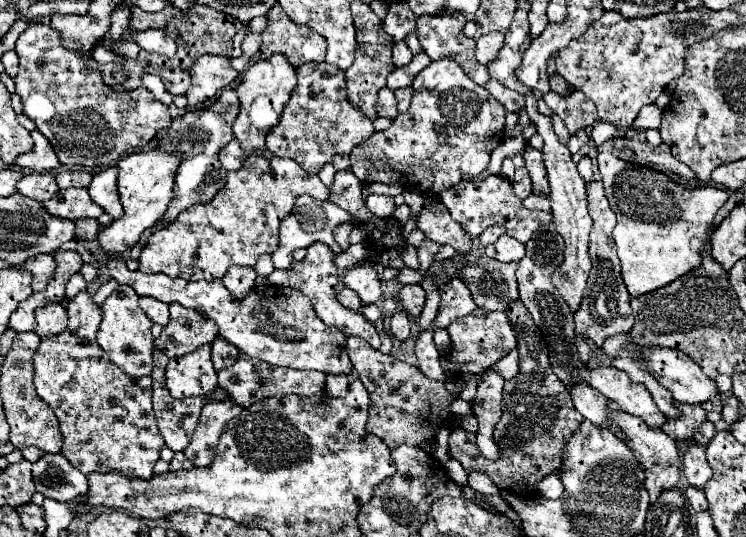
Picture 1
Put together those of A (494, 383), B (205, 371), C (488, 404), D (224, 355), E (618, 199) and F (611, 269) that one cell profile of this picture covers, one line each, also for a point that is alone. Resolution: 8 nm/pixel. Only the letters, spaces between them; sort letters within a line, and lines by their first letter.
A C
B
D
E
F

